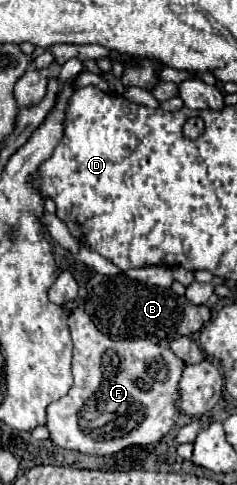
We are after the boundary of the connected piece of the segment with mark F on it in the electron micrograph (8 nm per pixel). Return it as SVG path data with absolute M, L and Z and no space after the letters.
M75 308L69 314L69 328L73 338L73 376L75 384L69 394L47 406L47 428L51 440L67 450L83 454L111 456L127 446L147 446L159 442L173 426L177 382L183 372L183 362L169 350L149 340L111 340L97 330L93 320Z

